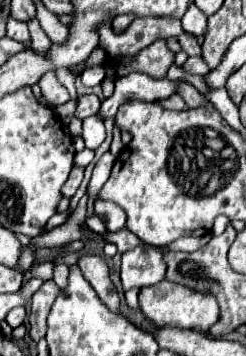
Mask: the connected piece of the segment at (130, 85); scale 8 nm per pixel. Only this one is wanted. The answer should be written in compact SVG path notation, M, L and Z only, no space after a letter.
M133 71L115 81L113 97L109 97L101 103L101 109L97 115L105 121L109 117L115 117L119 105L125 101L131 101L131 99L163 101L163 99L171 97L173 93L177 93L177 83L173 83L169 79L153 79L145 73Z

